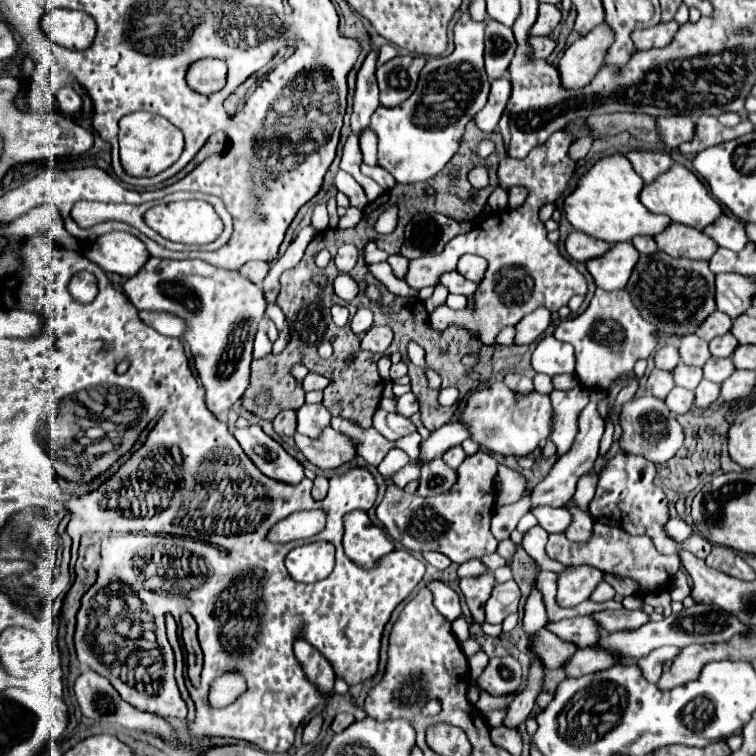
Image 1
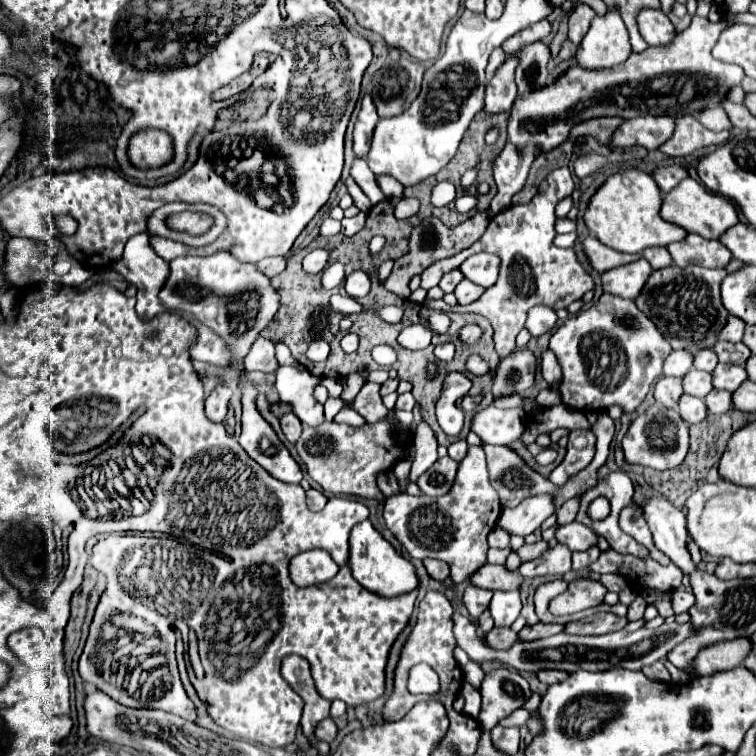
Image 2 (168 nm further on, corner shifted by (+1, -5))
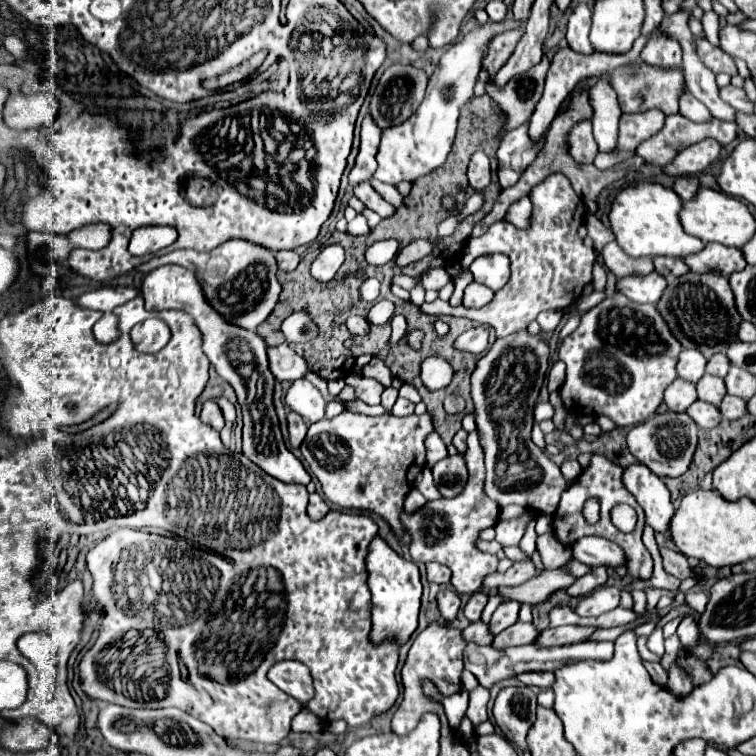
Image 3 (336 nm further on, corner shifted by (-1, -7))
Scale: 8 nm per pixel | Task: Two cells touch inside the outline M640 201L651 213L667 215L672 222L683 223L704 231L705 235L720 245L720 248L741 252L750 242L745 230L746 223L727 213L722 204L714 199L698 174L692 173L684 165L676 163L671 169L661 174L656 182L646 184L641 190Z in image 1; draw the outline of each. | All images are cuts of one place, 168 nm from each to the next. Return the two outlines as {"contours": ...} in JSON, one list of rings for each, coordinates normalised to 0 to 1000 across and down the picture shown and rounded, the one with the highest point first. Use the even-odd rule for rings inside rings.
{"contours":[[[[896,216],[874,230],[868,241],[852,246],[847,266],[861,282],[882,284],[889,294],[903,295],[925,306],[931,306],[935,299],[960,282],[959,275],[944,263],[923,230],[915,229],[909,221]]],[[[960,280],[954,284],[954,288],[935,299],[931,307],[933,311],[951,323],[952,328],[980,333],[992,320],[985,298],[984,292]]]]}

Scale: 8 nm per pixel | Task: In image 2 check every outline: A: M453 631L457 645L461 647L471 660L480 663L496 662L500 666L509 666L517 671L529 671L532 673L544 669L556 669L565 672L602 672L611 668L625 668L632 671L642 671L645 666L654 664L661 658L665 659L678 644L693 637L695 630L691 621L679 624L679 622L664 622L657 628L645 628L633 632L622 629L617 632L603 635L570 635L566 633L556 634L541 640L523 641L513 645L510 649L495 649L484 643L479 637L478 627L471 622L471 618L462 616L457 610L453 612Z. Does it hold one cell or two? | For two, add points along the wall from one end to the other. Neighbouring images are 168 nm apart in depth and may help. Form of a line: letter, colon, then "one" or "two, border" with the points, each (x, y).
A: one

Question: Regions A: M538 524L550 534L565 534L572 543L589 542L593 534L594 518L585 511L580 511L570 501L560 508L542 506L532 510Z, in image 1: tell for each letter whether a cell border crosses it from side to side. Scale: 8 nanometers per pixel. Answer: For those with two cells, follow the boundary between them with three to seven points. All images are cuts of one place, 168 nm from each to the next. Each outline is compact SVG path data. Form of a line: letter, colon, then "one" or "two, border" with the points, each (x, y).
A: two, border (567, 506), (571, 513), (571, 524), (565, 533)

